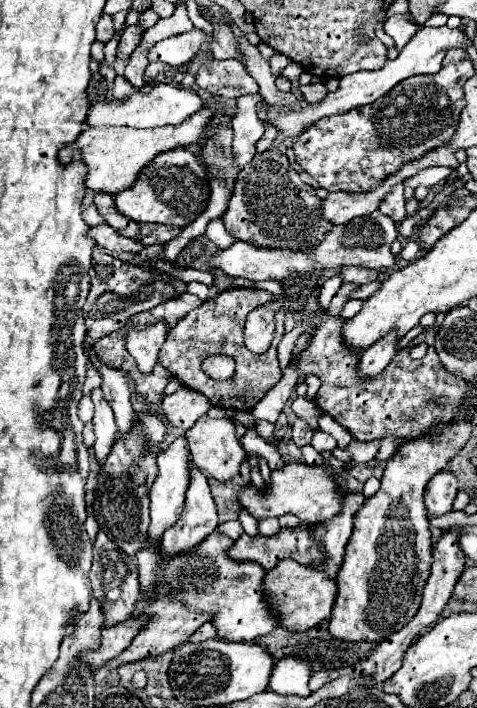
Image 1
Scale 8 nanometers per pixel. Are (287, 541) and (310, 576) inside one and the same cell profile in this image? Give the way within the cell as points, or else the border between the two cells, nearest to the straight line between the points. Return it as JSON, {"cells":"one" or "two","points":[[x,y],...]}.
{"cells":"two","points":[[266,572],[274,569],[281,559],[286,558],[294,559],[303,565],[319,565]]}

